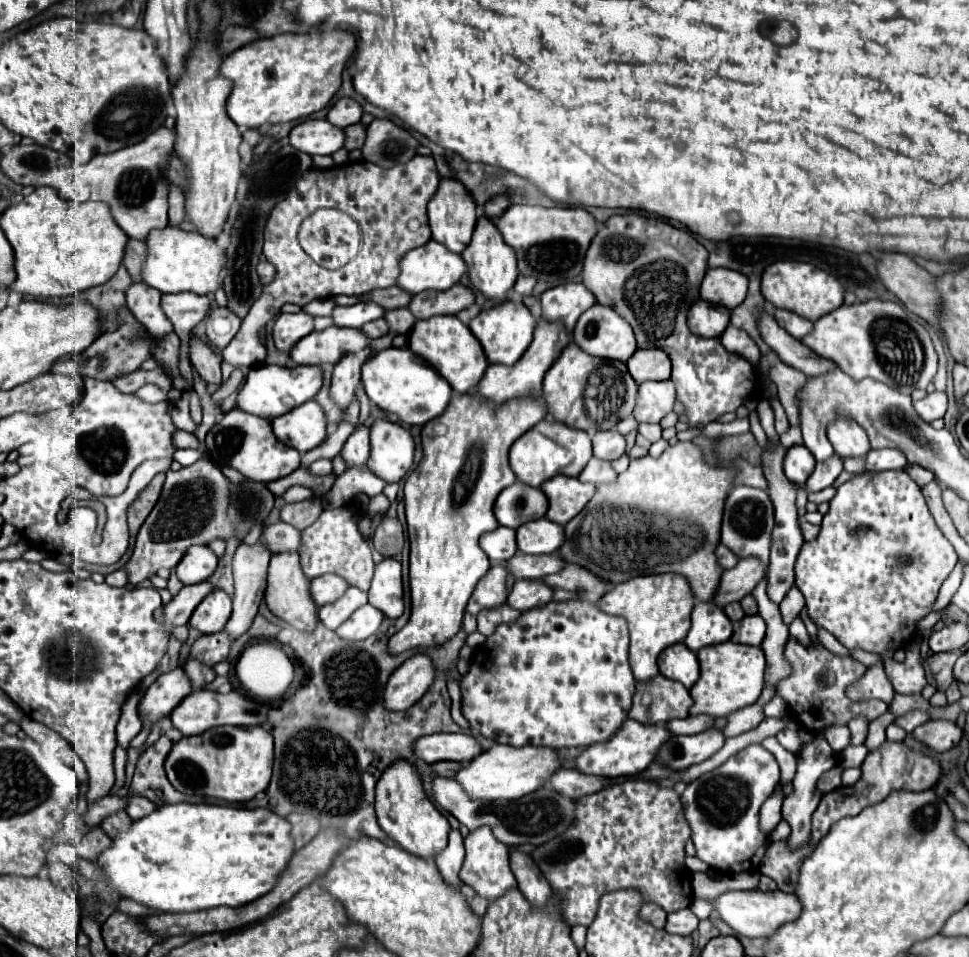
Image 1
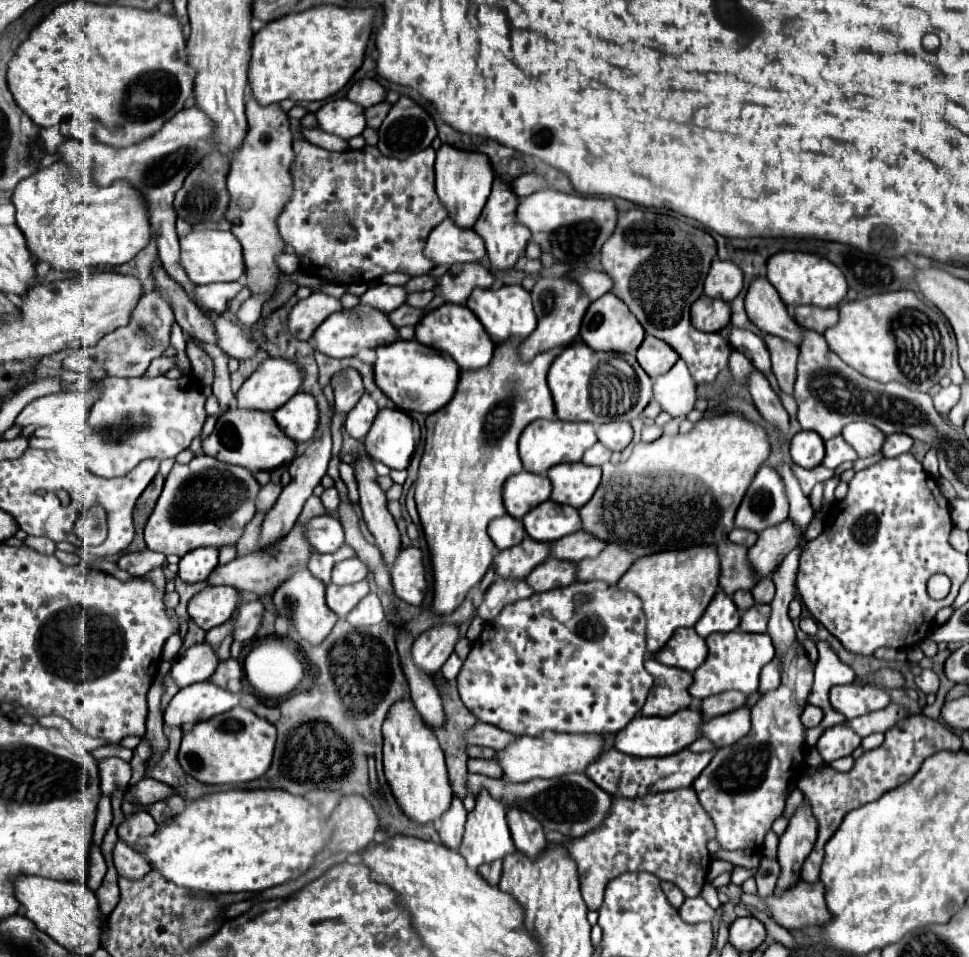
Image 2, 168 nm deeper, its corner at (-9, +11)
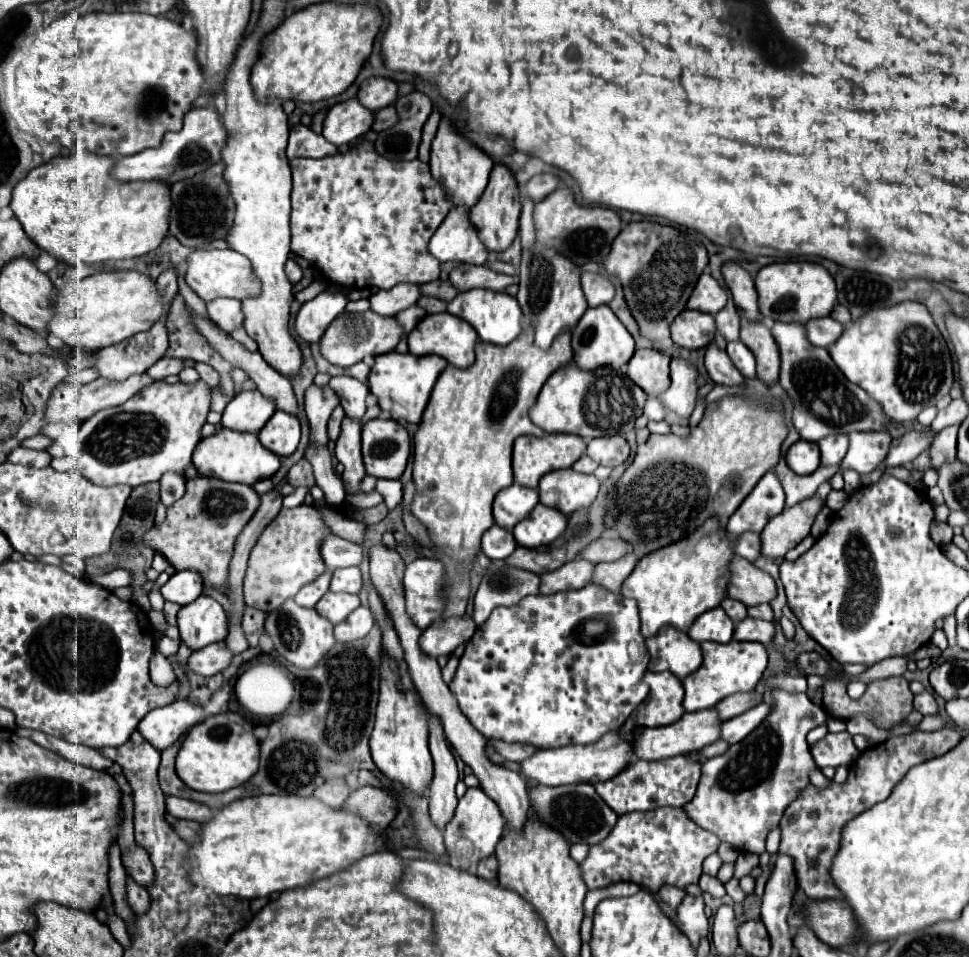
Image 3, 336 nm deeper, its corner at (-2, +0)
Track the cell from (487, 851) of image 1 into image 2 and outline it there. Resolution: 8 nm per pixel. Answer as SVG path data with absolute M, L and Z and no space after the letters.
M479 794L479 798L475 798L475 808L467 814L459 854L467 860L469 868L477 870L481 864L505 858L511 852L515 852L515 846L513 846L513 838L509 834L509 826L505 820L503 802L495 802L495 798L491 798L491 794Z

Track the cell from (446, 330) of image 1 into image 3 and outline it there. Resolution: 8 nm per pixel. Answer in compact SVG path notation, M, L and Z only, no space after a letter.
M436 313L436 315L426 315L416 329L408 335L408 351L416 357L422 355L440 355L444 357L450 365L458 367L458 369L468 369L470 365L474 365L476 361L476 331L472 329L472 325L468 325L466 321L460 321L460 317L454 317L450 313Z

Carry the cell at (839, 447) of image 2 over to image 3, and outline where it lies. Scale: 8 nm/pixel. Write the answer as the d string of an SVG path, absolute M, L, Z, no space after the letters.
M848 435L840 437L824 437L824 441L818 441L820 453L822 453L822 465L838 465L848 449Z

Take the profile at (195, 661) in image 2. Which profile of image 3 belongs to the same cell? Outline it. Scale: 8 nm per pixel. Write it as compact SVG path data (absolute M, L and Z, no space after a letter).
M224 641L222 643L212 643L204 649L194 651L188 657L188 669L196 675L212 677L212 675L224 671L230 665L230 659L232 659L232 653L228 651Z

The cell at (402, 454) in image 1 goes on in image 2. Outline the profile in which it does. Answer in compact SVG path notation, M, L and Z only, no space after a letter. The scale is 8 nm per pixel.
M383 408L365 438L369 456L389 468L405 470L419 442L419 426L405 412Z

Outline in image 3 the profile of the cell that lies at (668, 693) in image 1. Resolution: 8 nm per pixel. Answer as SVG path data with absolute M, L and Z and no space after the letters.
M646 671L644 681L650 685L650 693L646 701L636 709L636 713L632 713L632 717L620 729L620 735L628 741L634 739L636 727L672 725L684 715L684 707L682 707L684 687L676 675L668 671L662 673Z

